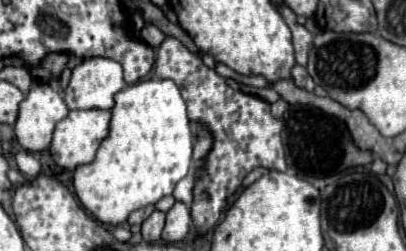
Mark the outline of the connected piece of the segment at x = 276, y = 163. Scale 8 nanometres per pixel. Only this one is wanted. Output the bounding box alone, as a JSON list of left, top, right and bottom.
[155,37,285,235]

